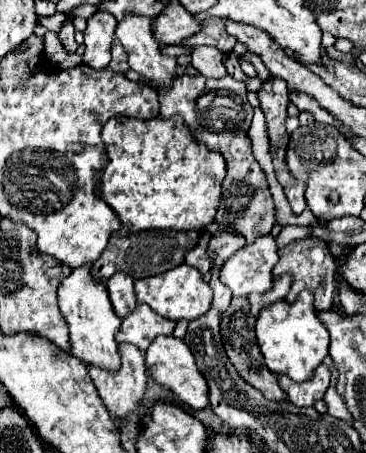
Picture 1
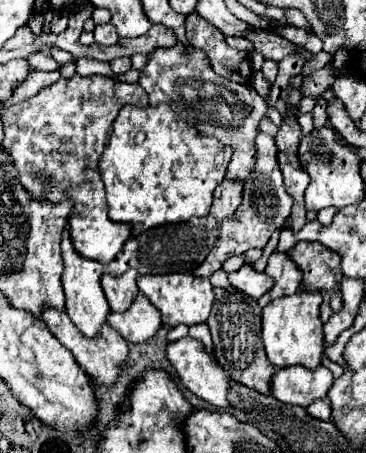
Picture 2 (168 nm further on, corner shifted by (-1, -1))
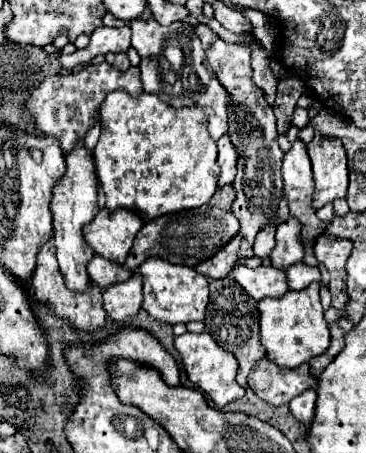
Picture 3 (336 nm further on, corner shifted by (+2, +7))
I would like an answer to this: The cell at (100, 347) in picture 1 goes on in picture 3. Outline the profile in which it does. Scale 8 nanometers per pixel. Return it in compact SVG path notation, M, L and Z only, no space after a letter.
M83 142L73 148L67 158L67 172L63 180L53 188L53 200L51 200L51 212L53 212L53 244L57 248L57 260L59 260L59 270L65 278L67 288L83 292L85 286L89 288L89 274L87 274L87 264L93 258L93 250L83 238L83 224L91 222L95 214L99 212L97 206L97 176L95 176L95 164L93 164L93 154L83 146Z

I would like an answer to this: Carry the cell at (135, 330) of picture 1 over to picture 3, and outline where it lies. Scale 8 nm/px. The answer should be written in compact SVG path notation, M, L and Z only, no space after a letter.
M137 272L127 282L113 284L103 292L103 306L111 320L123 322L127 318L135 318L141 312L143 302L143 282Z

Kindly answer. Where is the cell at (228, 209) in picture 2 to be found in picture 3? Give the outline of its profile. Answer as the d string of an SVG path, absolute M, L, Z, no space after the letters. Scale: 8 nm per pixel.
M223 136L219 142L219 166L221 166L221 174L219 174L219 182L217 186L223 188L225 184L233 184L233 176L237 170L237 152L229 140L229 136Z

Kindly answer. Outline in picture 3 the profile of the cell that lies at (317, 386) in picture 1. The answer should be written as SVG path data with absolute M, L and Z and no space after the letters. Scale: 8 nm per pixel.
M267 358L257 362L249 374L251 390L273 406L289 404L307 388L317 388L317 380L319 378L311 374L309 364L301 364L297 368L281 368Z

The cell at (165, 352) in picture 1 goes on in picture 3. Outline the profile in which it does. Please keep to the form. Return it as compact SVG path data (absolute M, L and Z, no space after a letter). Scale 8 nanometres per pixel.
M185 332L183 336L175 338L175 348L181 354L187 378L197 388L201 388L205 394L209 394L215 408L223 408L225 404L229 404L229 402L233 402L233 400L237 400L237 398L241 398L245 394L245 390L235 382L235 376L237 376L235 356L225 352L207 332L203 332L203 334Z

